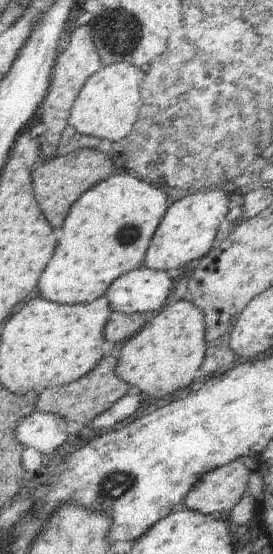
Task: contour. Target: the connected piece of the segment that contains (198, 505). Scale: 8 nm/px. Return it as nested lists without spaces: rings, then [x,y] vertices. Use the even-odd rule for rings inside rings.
[[[234,460],[201,475],[184,499],[187,509],[214,517],[228,513],[240,503],[244,493],[251,492],[248,486],[251,472],[242,460]]]

